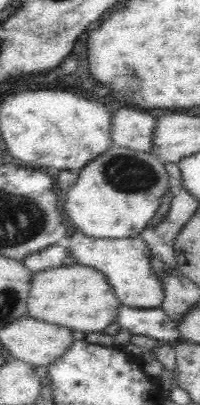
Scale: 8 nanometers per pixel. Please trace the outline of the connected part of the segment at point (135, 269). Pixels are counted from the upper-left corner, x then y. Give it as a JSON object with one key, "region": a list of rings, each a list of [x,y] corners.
{"region":[[[76,230],[70,236],[70,241],[68,252],[75,257],[77,264],[102,272],[122,305],[133,308],[157,308],[163,302],[162,284],[149,262],[151,250],[142,238],[135,236],[126,239],[97,239]]]}

